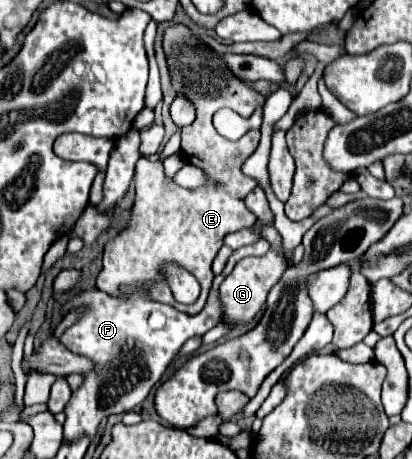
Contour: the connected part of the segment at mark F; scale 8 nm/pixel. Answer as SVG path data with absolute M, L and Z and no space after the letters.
M257 240L255 244L235 250L223 272L215 276L205 308L195 316L187 316L183 312L177 312L173 306L151 300L141 288L125 288L123 296L119 298L103 294L101 290L87 290L75 296L69 306L65 306L65 312L77 306L87 306L87 312L77 324L67 328L59 340L71 352L93 358L93 362L97 362L97 370L85 376L85 384L73 392L65 408L65 442L77 442L85 436L93 440L105 416L121 414L123 410L131 410L139 402L143 402L155 382L163 376L179 348L189 338L203 336L217 324L217 294L223 278L241 258L261 256L265 254L265 250L269 250L267 240Z

